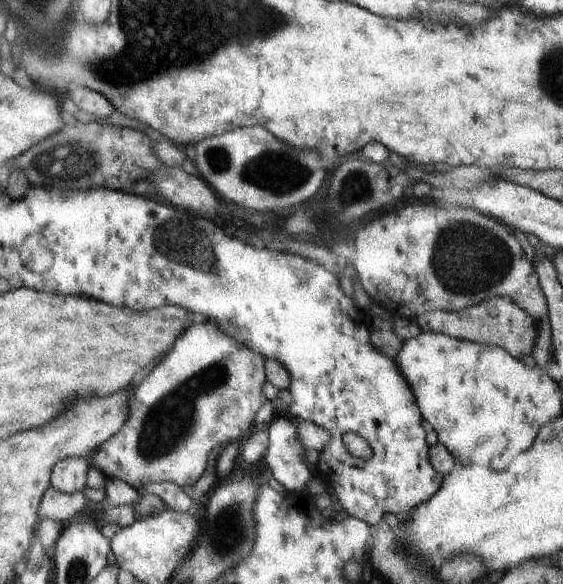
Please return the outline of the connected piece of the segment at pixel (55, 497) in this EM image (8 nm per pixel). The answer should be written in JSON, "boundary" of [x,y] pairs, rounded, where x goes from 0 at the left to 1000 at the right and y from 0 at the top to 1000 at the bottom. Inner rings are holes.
{"boundary":[[[89,832],[76,844],[67,870],[67,896],[87,887],[87,890],[121,897],[147,878],[153,858],[146,842],[112,846]]]}

